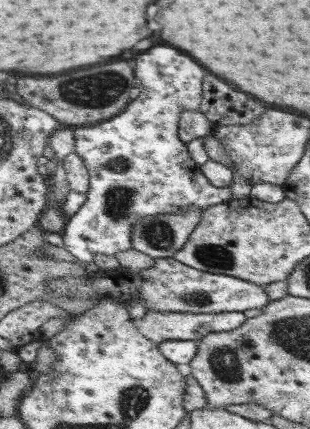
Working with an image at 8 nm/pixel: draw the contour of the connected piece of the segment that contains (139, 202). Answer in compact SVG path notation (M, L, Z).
M154 46L136 58L138 88L133 102L114 119L90 126L74 127L76 150L88 167L91 187L87 201L67 222L62 236L66 249L83 266L95 263L96 254L117 256L133 248L133 228L139 218L183 212L187 208L204 209L231 199L232 186L215 187L202 174L188 154L185 142L180 139L179 127L182 111L198 111L202 96L202 68L188 56L170 46Z

